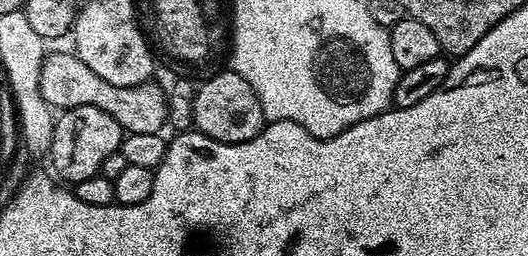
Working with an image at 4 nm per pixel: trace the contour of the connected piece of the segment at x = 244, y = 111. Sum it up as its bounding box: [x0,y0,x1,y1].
[193,68,267,144]

